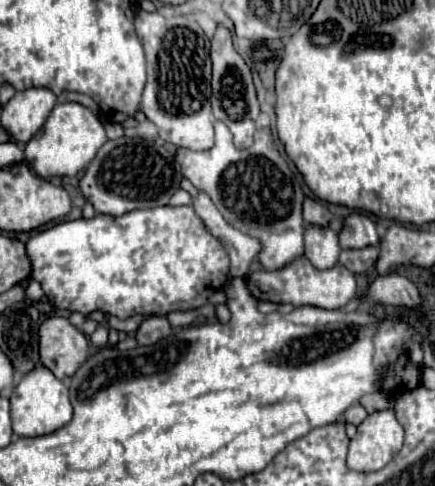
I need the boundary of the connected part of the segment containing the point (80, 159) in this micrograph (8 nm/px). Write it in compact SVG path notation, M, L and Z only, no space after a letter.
M60 103L54 107L54 111L50 113L50 117L46 119L44 127L30 139L30 143L26 145L26 159L32 165L32 169L42 177L42 179L50 179L50 177L74 177L78 175L98 153L98 149L108 141L106 131L100 123L100 119L84 105L80 103Z

